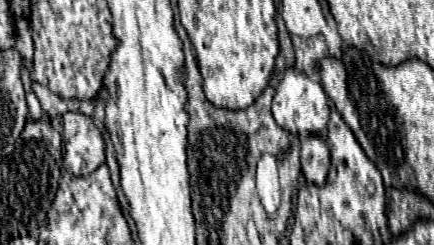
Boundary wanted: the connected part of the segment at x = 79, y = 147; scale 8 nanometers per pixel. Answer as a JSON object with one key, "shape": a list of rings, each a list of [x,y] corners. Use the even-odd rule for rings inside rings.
{"shape":[[[81,112],[63,114],[63,168],[75,176],[91,174],[105,162],[105,140],[91,116]]]}

